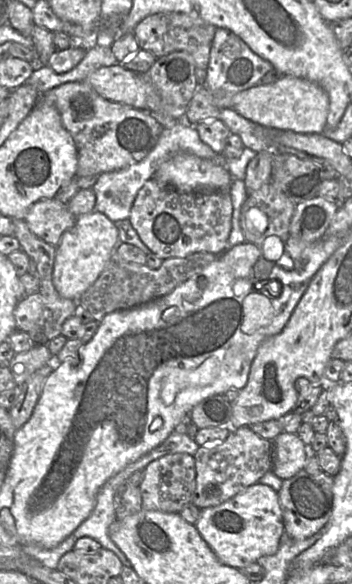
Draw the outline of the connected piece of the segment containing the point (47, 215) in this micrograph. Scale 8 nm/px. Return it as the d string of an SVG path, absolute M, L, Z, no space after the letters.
M56 198L35 203L24 217L31 232L56 248L63 234L75 225L76 219L67 204Z

